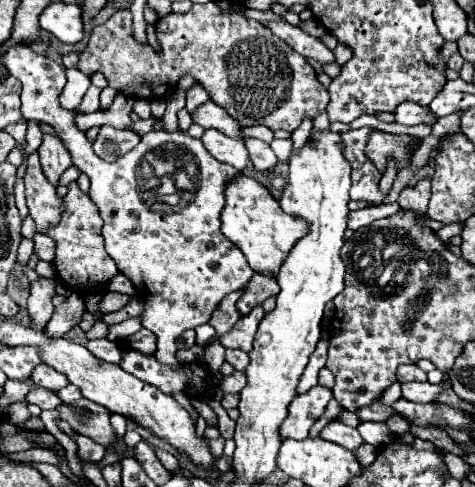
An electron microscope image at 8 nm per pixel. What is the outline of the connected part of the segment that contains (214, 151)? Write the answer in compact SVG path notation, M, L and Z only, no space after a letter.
M206 130L200 140L208 148L208 152L220 162L236 166L236 170L240 172L248 166L248 150L242 140L228 138L226 134L220 134L220 130Z

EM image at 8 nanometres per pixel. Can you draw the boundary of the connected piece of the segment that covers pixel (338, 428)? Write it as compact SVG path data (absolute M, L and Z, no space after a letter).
M338 420L328 422L328 424L322 428L320 436L322 436L324 440L330 440L330 442L334 442L334 444L338 444L338 446L348 448L348 450L354 450L354 448L358 448L358 446L364 442L364 440L360 438L360 434L358 434L356 428L350 428L350 426L346 426L346 424L338 422Z

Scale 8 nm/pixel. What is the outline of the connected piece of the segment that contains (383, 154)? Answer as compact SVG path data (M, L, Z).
M372 134L372 138L368 140L368 146L366 146L366 154L368 158L372 158L372 162L376 164L376 168L380 172L384 172L386 168L386 158L392 154L396 158L396 166L398 170L404 168L408 162L410 162L410 156L408 156L408 144L410 144L410 136L398 136L398 134Z

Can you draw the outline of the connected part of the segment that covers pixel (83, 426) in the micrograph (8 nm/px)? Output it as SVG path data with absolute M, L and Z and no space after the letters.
M88 402L88 408L76 408L74 404L60 404L56 410L60 412L60 418L66 420L78 434L88 436L106 448L106 456L100 460L100 468L110 462L118 462L112 450L114 430L110 426L110 414L108 410L104 410L104 406L96 406L94 402Z

